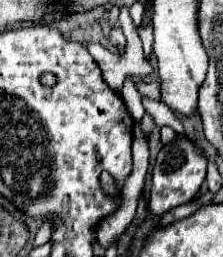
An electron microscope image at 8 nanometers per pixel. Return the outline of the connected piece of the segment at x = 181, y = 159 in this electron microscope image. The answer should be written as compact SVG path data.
M175 137L175 141L165 145L157 155L157 163L153 169L153 185L149 193L149 205L147 205L149 211L161 217L171 209L189 203L199 191L201 183L205 181L205 171L207 171L207 159L197 149L197 145L187 137Z

